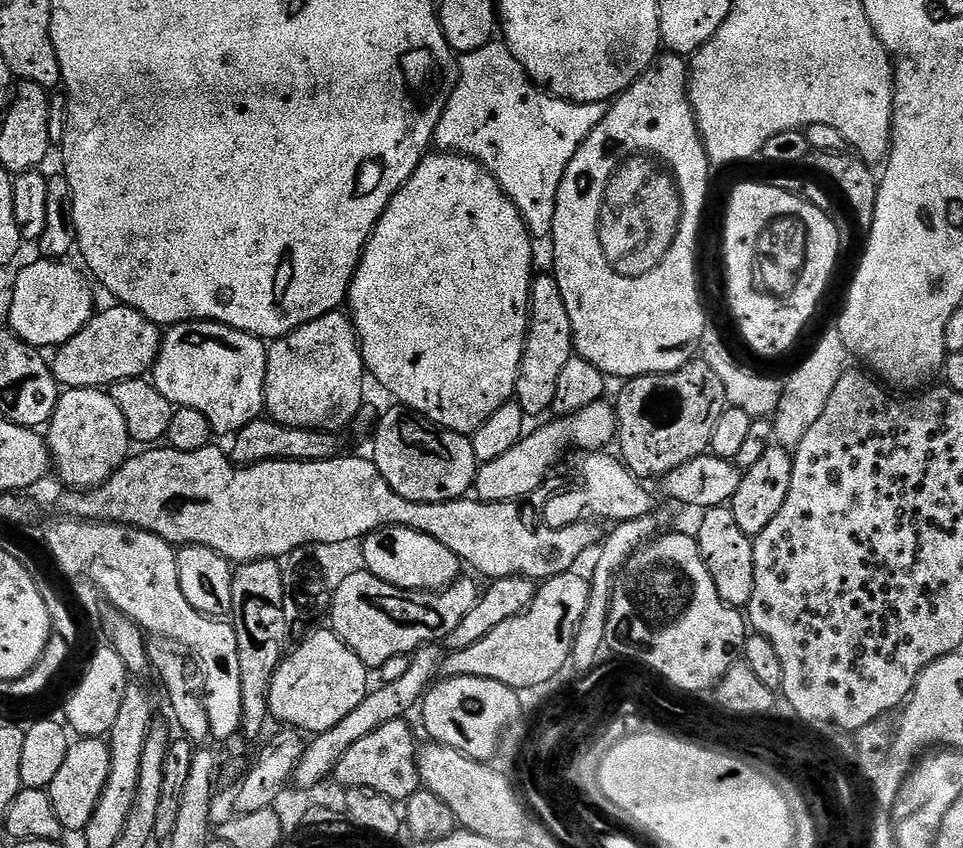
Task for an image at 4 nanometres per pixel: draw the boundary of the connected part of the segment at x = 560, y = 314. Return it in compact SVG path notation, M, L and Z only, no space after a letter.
M537 275L532 281L532 302L528 313L528 337L524 343L522 366L518 370L515 402L522 406L525 417L540 416L552 412L558 378L566 362L574 355L570 314L566 314L566 302L562 302L562 290L558 290L555 275Z

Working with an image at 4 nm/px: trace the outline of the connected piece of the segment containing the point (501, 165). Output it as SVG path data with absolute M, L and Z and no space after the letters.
M494 38L486 46L465 52L459 57L456 85L446 102L446 110L442 110L442 118L438 118L434 144L437 149L445 152L477 160L496 179L510 202L518 206L522 218L528 224L529 234L537 241L547 241L552 234L554 206L562 174L566 174L570 158L578 154L578 146L582 146L594 126L602 122L605 111L604 104L575 104L545 92L528 77L508 45Z

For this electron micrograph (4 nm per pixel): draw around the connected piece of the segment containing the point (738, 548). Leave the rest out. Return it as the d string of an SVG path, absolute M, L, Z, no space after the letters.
M731 507L709 508L701 516L704 517L700 520L700 529L695 529L694 535L706 562L706 570L710 570L710 578L714 578L718 594L722 594L722 602L726 602L732 608L747 609L754 594L753 537L746 535L738 527Z

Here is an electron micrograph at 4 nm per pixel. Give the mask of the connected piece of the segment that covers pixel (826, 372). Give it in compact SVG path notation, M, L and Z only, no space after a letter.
M839 331L828 332L816 344L816 349L789 374L783 381L784 393L773 417L772 434L779 447L795 450L806 438L806 430L818 422L826 402L830 402L830 393L838 384L838 378L846 370L846 353Z

